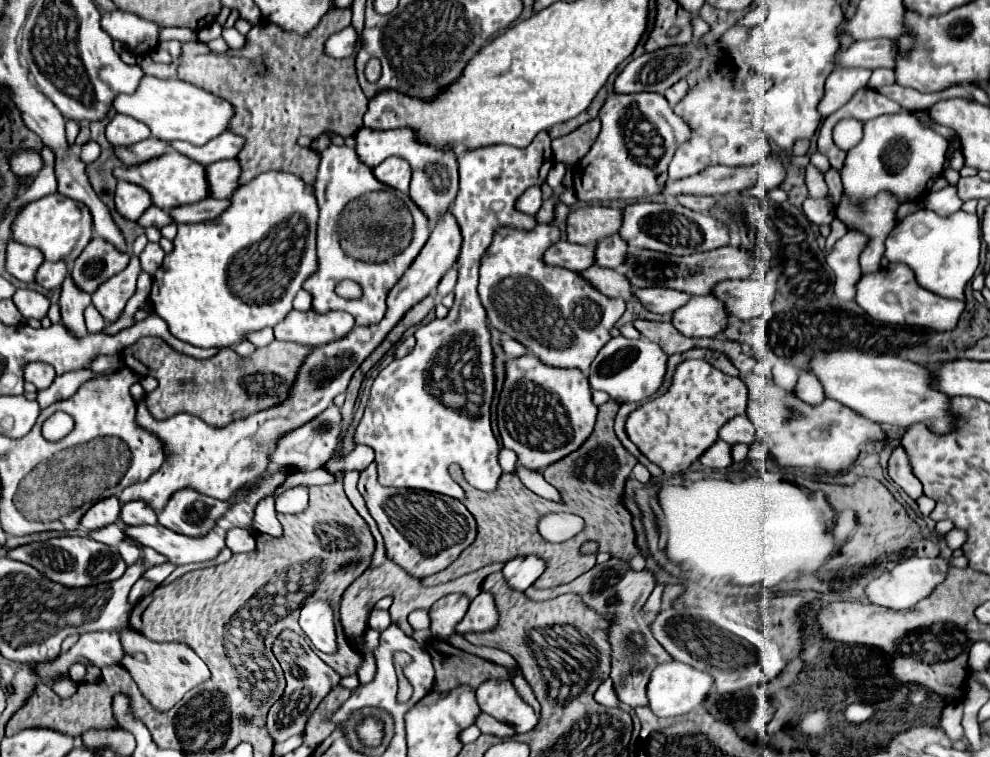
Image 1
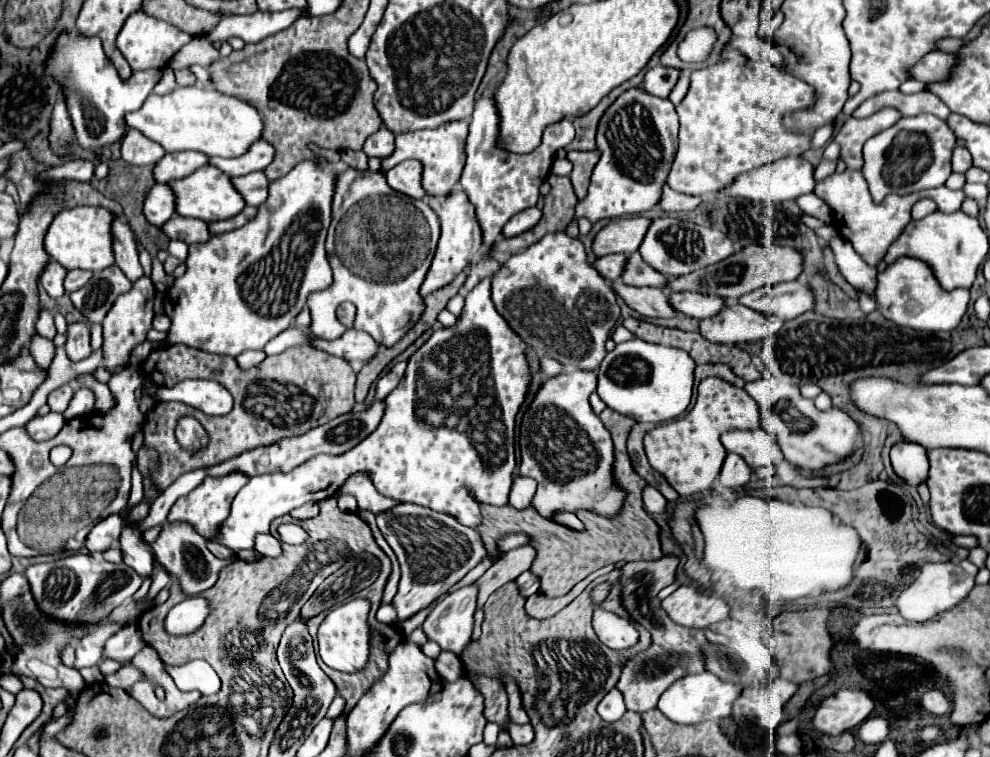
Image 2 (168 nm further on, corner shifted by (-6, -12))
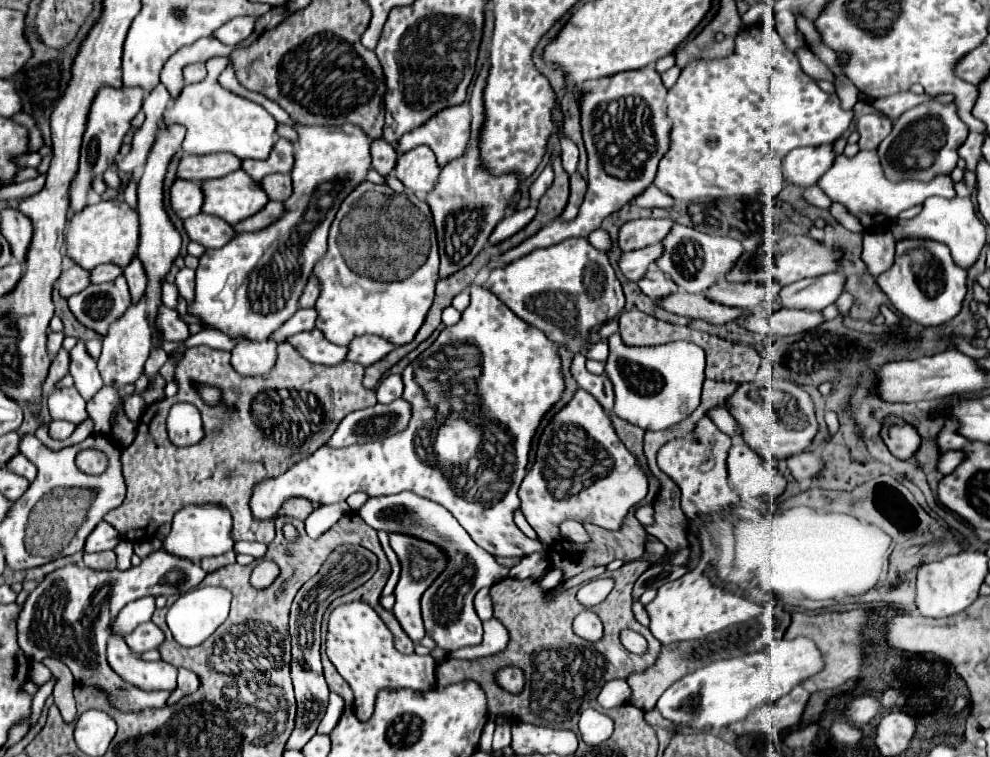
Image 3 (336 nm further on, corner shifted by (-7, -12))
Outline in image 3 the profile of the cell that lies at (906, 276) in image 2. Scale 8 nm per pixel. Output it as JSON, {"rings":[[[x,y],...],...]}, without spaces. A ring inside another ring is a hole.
{"rings":[[[903,240],[897,244],[895,264],[877,278],[877,284],[887,294],[891,306],[905,318],[921,326],[941,326],[961,312],[967,294],[967,272],[953,264],[945,244]]]}

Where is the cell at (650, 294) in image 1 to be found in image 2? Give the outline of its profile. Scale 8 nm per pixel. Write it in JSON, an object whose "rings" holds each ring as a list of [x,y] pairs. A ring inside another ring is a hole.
{"rings":[[[674,292],[670,296],[670,304],[686,316],[704,320],[716,316],[726,306],[726,300],[718,300],[718,296],[706,296],[700,292]]]}

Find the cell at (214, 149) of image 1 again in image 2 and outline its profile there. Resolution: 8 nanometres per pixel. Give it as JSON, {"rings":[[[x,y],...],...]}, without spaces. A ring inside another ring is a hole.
{"rings":[[[258,140],[252,148],[238,158],[212,158],[210,164],[220,168],[228,176],[246,176],[256,170],[266,170],[266,166],[274,160],[274,146],[266,140]]]}

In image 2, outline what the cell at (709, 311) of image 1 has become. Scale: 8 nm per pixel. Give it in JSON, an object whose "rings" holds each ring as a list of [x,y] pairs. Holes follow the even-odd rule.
{"rings":[[[732,304],[726,306],[718,316],[702,320],[700,332],[716,344],[742,344],[774,336],[782,324],[784,320],[778,316],[766,316],[742,304]]]}

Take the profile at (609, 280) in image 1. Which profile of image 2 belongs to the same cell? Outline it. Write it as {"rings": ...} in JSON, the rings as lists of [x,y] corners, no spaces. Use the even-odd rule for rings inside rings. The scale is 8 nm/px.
{"rings":[[[616,280],[612,284],[612,288],[626,300],[626,304],[640,312],[642,316],[648,318],[674,318],[680,312],[674,312],[674,308],[670,308],[670,300],[668,300],[668,292],[660,290],[660,288],[634,288],[634,286],[626,286],[620,280]]]}

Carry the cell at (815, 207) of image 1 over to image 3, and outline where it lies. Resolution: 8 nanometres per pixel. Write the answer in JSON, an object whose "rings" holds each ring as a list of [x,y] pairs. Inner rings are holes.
{"rings":[[[817,186],[805,188],[805,190],[803,190],[803,198],[805,198],[811,206],[815,206],[815,208],[821,208],[821,210],[829,210],[829,208],[831,208],[831,198],[827,198],[825,192],[819,190]]]}

